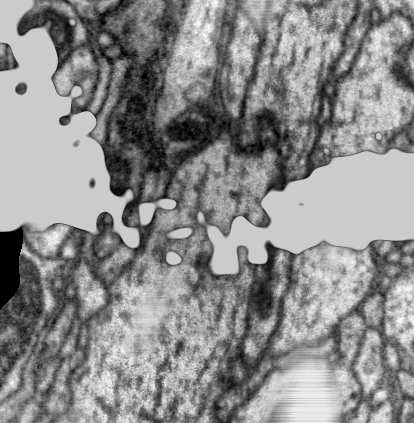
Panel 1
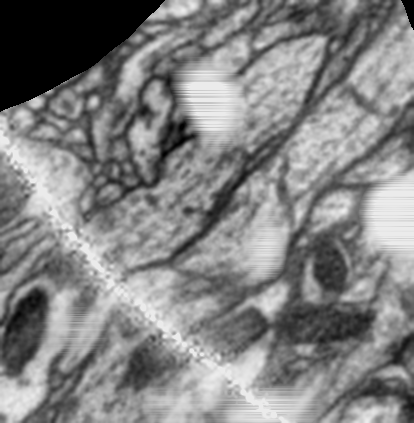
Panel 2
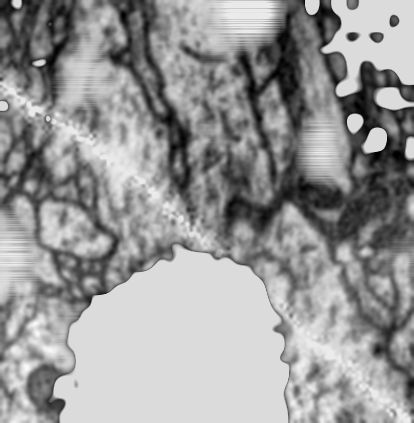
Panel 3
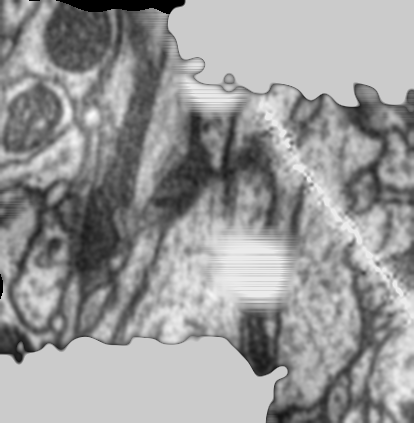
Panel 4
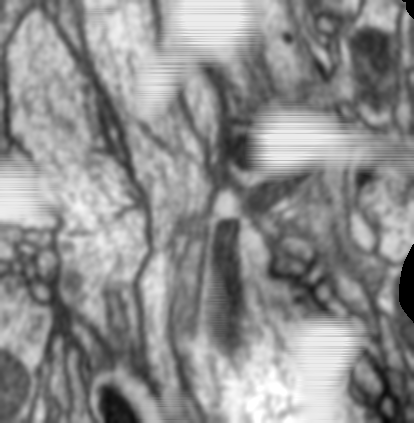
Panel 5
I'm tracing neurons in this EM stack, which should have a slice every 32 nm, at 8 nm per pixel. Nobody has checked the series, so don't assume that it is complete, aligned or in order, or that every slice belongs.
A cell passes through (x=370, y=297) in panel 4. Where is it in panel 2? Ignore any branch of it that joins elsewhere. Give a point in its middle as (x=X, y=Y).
(x=110, y=192)

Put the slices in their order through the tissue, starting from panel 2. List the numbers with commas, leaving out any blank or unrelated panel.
2, 5, 3, 1, 4

